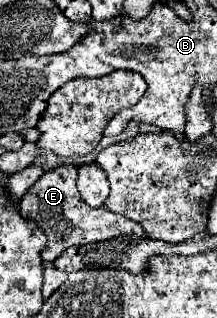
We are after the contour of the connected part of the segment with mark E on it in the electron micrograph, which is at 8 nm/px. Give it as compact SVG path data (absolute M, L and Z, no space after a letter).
M71 163L57 165L51 171L45 171L37 183L23 195L19 201L19 213L23 219L35 221L47 235L47 247L43 249L41 257L45 263L53 263L65 249L71 245L87 245L87 243L99 243L105 239L115 239L121 235L135 235L137 239L149 239L149 235L143 231L143 227L135 221L129 221L121 215L111 213L103 205L93 209L85 205L77 191L77 169Z

